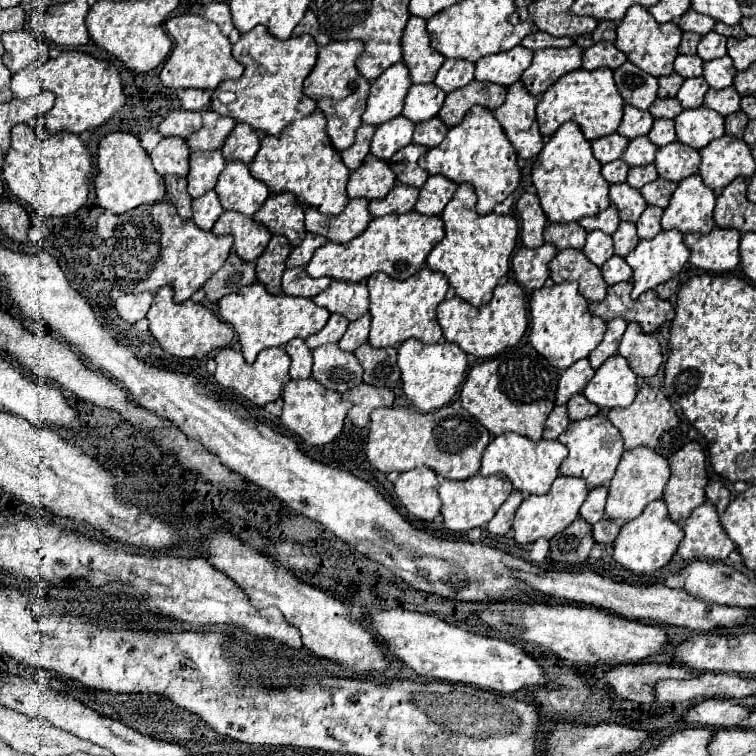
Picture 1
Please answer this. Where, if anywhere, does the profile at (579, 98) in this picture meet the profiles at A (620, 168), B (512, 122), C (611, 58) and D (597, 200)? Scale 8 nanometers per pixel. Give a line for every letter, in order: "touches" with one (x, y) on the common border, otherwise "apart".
A: apart
B: touches (536, 118)
C: touches (597, 67)
D: touches (577, 124)

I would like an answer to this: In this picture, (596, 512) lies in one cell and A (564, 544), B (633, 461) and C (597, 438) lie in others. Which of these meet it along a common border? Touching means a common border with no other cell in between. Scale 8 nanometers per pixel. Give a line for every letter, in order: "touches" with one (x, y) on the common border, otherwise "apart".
A: touches (585, 520)
B: touches (606, 500)
C: touches (598, 485)

